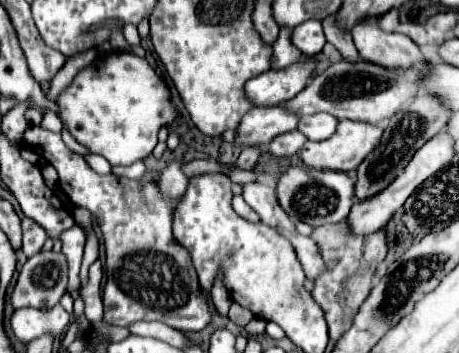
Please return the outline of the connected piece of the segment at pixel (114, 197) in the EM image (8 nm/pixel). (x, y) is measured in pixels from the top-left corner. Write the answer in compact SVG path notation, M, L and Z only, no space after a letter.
M29 126L25 130L25 142L27 142L27 148L35 150L57 170L59 186L65 190L71 202L97 216L97 224L103 232L105 254L107 254L107 262L105 262L107 282L103 288L105 322L113 326L129 326L131 322L137 322L137 320L159 320L159 322L167 322L167 326L181 332L199 332L207 328L211 324L209 300L201 290L189 252L171 234L173 212L177 210L177 204L181 202L181 198L171 200L161 192L161 186L159 186L161 172L147 170L145 176L139 180L131 180L115 174L101 176L95 170L91 170L91 166L81 154L75 154L65 146L65 142L61 140L61 134L49 132L41 126Z

